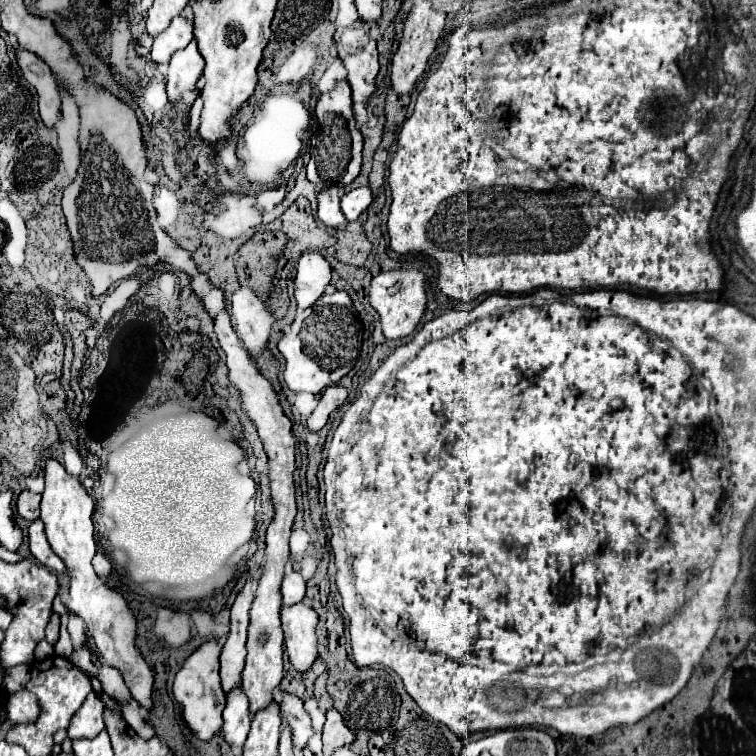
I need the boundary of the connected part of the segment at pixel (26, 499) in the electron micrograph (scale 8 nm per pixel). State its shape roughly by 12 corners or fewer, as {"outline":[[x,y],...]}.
{"outline":[[23,490],[17,498],[17,512],[25,520],[41,514],[41,494]]}

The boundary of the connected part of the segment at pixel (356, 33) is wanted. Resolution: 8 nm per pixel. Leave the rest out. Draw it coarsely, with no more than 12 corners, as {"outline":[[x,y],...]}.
{"outline":[[371,26],[337,28],[353,102],[367,104],[381,68]]}

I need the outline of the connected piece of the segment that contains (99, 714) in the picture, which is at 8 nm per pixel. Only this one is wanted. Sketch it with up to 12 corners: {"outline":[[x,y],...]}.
{"outline":[[89,694],[67,728],[69,738],[105,730],[103,704]]}

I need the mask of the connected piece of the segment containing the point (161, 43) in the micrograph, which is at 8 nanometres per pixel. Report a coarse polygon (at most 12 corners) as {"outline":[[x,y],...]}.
{"outline":[[173,18],[151,48],[153,62],[167,66],[177,50],[193,40],[193,26]]}

